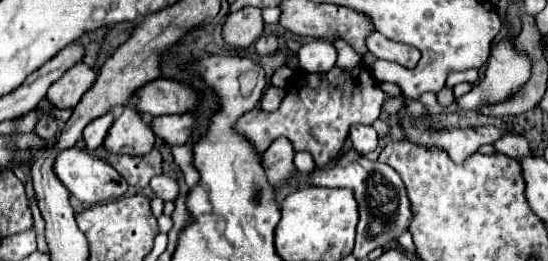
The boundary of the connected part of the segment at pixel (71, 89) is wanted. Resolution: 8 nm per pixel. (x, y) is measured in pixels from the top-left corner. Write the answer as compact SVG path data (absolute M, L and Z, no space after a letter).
M78 63L74 65L74 69L68 69L68 73L48 89L46 99L50 99L58 109L76 107L76 103L92 87L94 81L94 71L86 63Z

